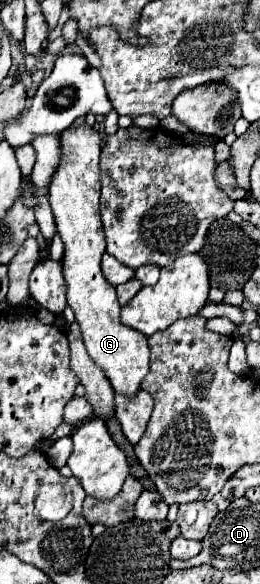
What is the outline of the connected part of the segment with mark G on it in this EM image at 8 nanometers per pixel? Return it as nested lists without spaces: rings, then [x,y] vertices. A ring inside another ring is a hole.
[[[81,124],[61,132],[61,166],[49,184],[49,204],[55,214],[55,226],[65,242],[63,276],[67,282],[67,300],[81,326],[89,356],[105,370],[115,392],[135,396],[141,380],[149,370],[147,336],[127,328],[119,320],[119,302],[115,286],[101,272],[101,256],[105,254],[105,234],[99,216],[101,170],[99,170],[101,136],[95,128]]]

